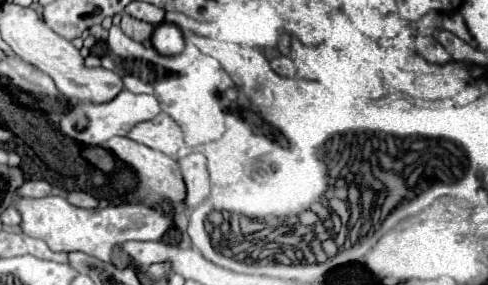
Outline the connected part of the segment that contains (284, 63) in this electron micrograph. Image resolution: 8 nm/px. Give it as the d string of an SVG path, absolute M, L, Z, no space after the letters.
M277 57L277 59L273 59L271 61L271 69L277 75L283 75L283 77L293 77L295 75L295 63L289 57Z

